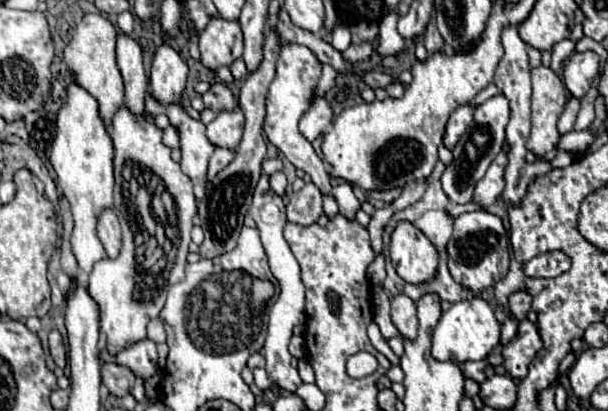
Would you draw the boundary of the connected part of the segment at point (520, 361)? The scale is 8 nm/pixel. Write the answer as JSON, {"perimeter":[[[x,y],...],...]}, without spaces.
{"perimeter":[[[522,320],[518,334],[504,346],[500,346],[500,354],[504,358],[504,368],[512,378],[524,378],[528,372],[528,364],[536,356],[536,352],[542,348],[542,340],[538,334],[538,328]]]}

